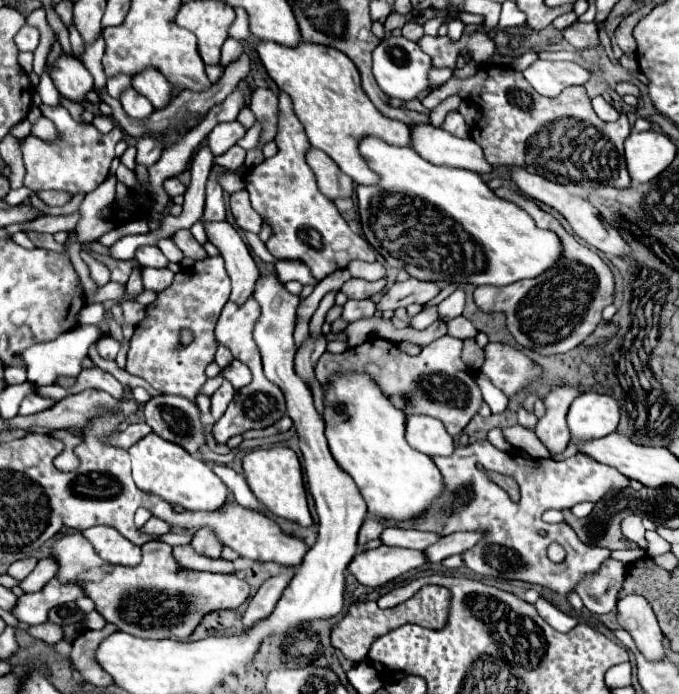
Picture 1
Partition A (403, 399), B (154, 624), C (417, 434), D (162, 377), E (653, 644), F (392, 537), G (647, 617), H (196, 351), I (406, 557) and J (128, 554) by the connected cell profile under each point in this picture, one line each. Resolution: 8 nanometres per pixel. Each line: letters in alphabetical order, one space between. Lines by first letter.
A
B
C
D H
E G
F
I
J

